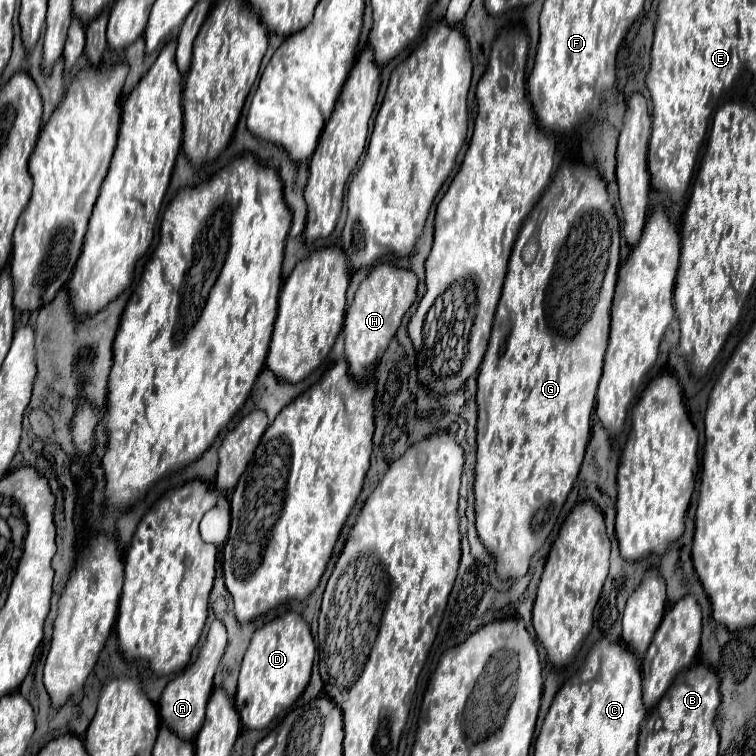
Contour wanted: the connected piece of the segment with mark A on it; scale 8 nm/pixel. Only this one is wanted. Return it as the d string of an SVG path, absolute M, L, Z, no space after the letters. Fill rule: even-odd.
M215 619L211 623L207 641L201 647L197 659L181 675L177 675L173 681L169 681L161 695L159 715L163 719L163 725L167 725L175 735L181 735L181 739L185 739L185 741L195 741L197 731L201 729L201 725L205 721L205 707L213 693L213 675L223 657L225 647L227 647L227 629L219 619Z

